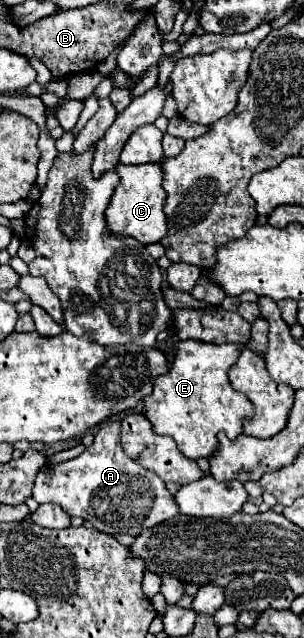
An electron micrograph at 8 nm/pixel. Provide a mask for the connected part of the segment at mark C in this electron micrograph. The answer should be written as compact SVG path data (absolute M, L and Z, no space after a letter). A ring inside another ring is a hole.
M155 163L117 165L119 183L105 209L107 229L119 237L135 237L139 243L159 243L167 235L167 219L163 217L163 169Z

